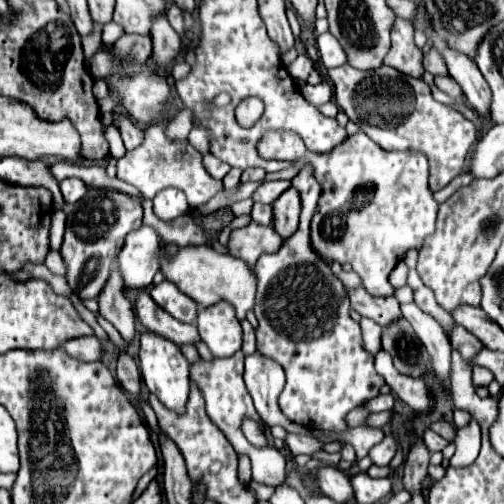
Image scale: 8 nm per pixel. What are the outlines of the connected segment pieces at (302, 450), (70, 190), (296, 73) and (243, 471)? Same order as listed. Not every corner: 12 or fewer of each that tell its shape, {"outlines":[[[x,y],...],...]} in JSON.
{"outlines":[[[288,434],[294,456],[320,452],[320,440],[308,434]],[[64,178],[60,190],[64,200],[76,202],[88,188],[80,178]],[[300,54],[290,72],[306,82],[314,65],[308,56]],[[238,454],[238,478],[250,482],[250,458]]]}

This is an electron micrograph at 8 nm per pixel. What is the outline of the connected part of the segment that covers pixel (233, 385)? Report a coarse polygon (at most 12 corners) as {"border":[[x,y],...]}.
{"border":[[244,352],[200,360],[190,378],[206,412],[234,448],[252,448],[244,416],[258,420]]}

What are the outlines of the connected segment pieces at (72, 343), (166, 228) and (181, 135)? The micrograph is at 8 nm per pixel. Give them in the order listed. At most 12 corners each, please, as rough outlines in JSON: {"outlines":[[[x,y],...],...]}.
{"outlines":[[[82,336],[64,344],[66,352],[82,362],[104,356],[96,336]],[[142,198],[144,224],[158,230],[162,242],[180,248],[208,244],[204,230],[190,216],[166,224]],[[180,110],[166,126],[168,140],[186,140],[190,110]]]}

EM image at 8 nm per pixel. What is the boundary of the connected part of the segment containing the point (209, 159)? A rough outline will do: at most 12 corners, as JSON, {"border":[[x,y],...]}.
{"border":[[204,154],[202,164],[216,180],[230,172],[226,162]]}

